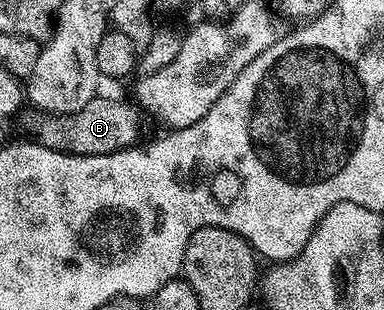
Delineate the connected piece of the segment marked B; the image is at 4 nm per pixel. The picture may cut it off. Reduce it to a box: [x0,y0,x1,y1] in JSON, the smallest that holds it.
[19,96,142,156]

